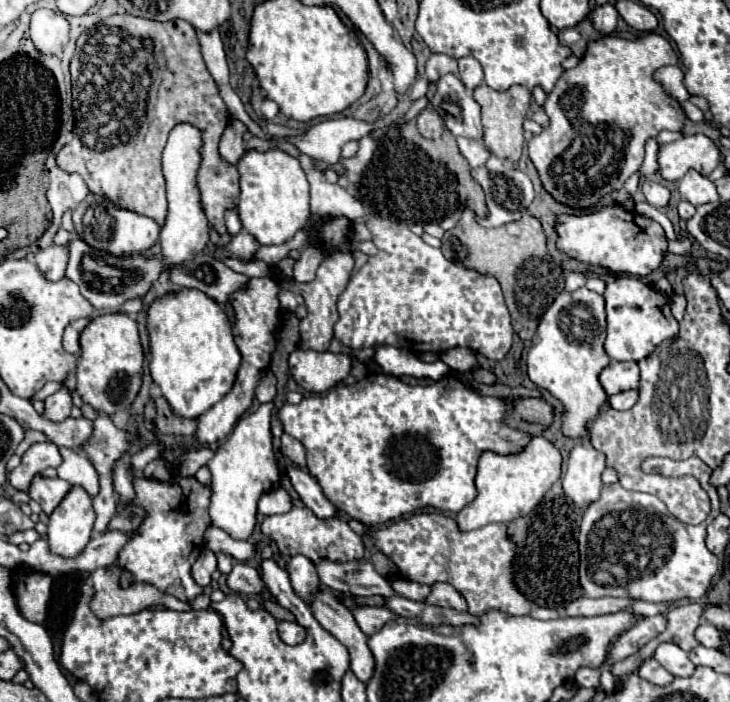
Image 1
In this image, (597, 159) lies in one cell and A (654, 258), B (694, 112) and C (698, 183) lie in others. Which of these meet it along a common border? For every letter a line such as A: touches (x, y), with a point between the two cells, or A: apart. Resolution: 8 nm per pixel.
A: touches (589, 209)
B: touches (683, 110)
C: apart

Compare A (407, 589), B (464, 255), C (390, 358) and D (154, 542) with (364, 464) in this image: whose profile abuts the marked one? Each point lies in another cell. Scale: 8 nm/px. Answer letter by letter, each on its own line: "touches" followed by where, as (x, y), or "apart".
A: apart
B: apart
C: touches (441, 378)
D: apart

